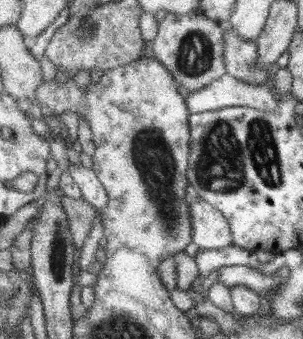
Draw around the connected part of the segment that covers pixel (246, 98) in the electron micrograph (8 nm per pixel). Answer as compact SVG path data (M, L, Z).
M228 73L219 76L208 86L190 90L185 100L192 114L221 110L228 106L249 107L274 112L278 107L276 96L269 85L255 85L237 79Z

